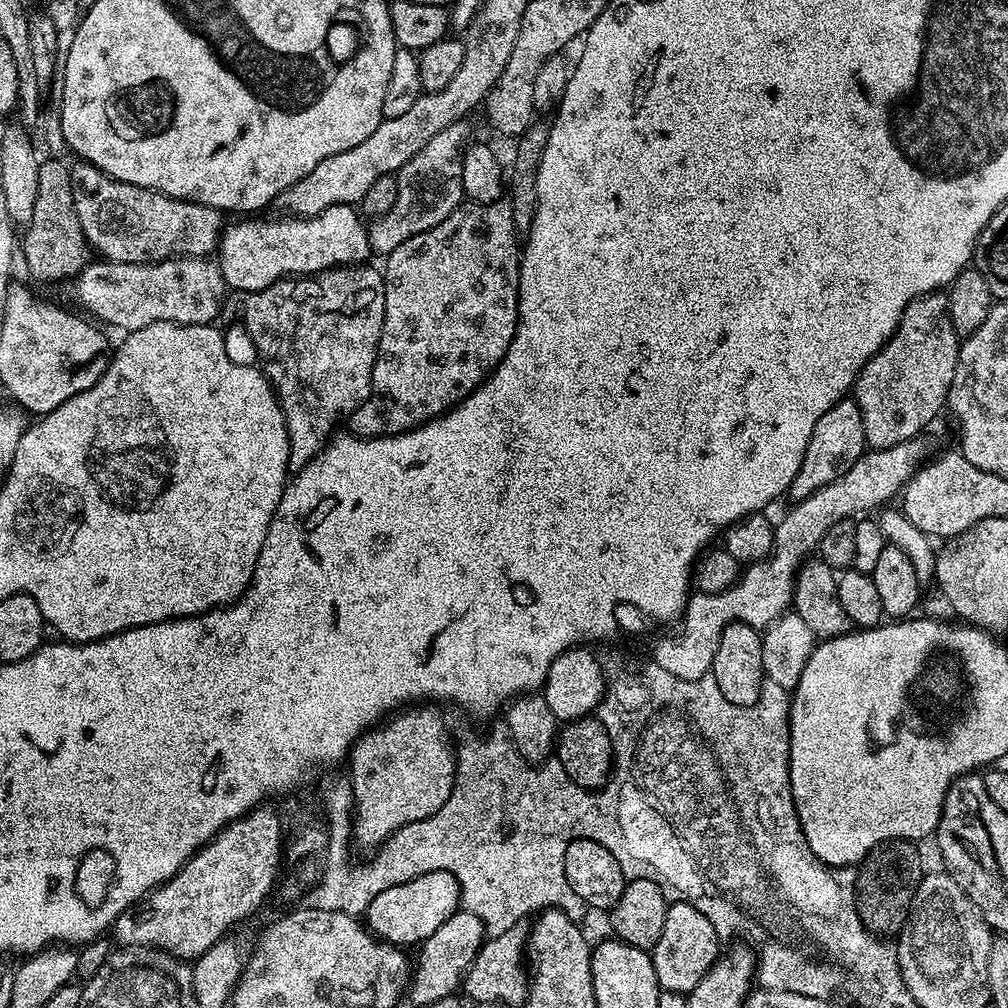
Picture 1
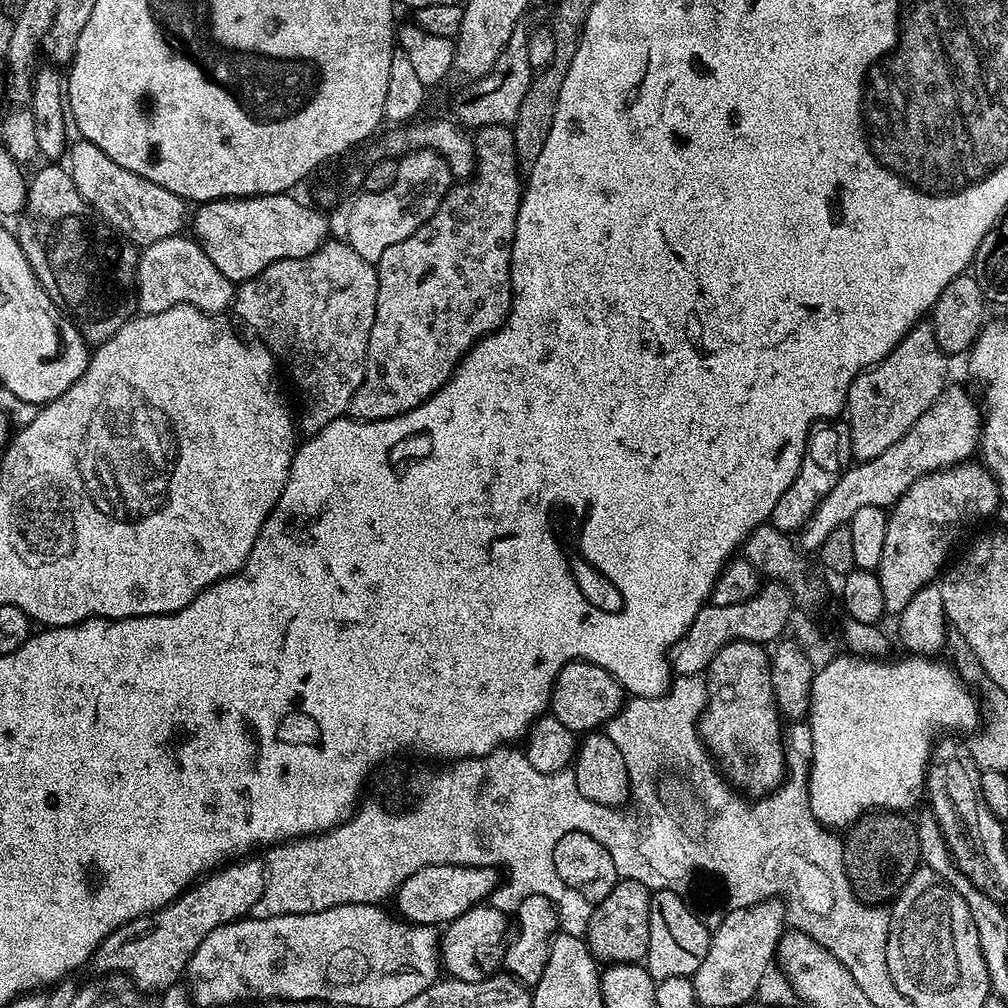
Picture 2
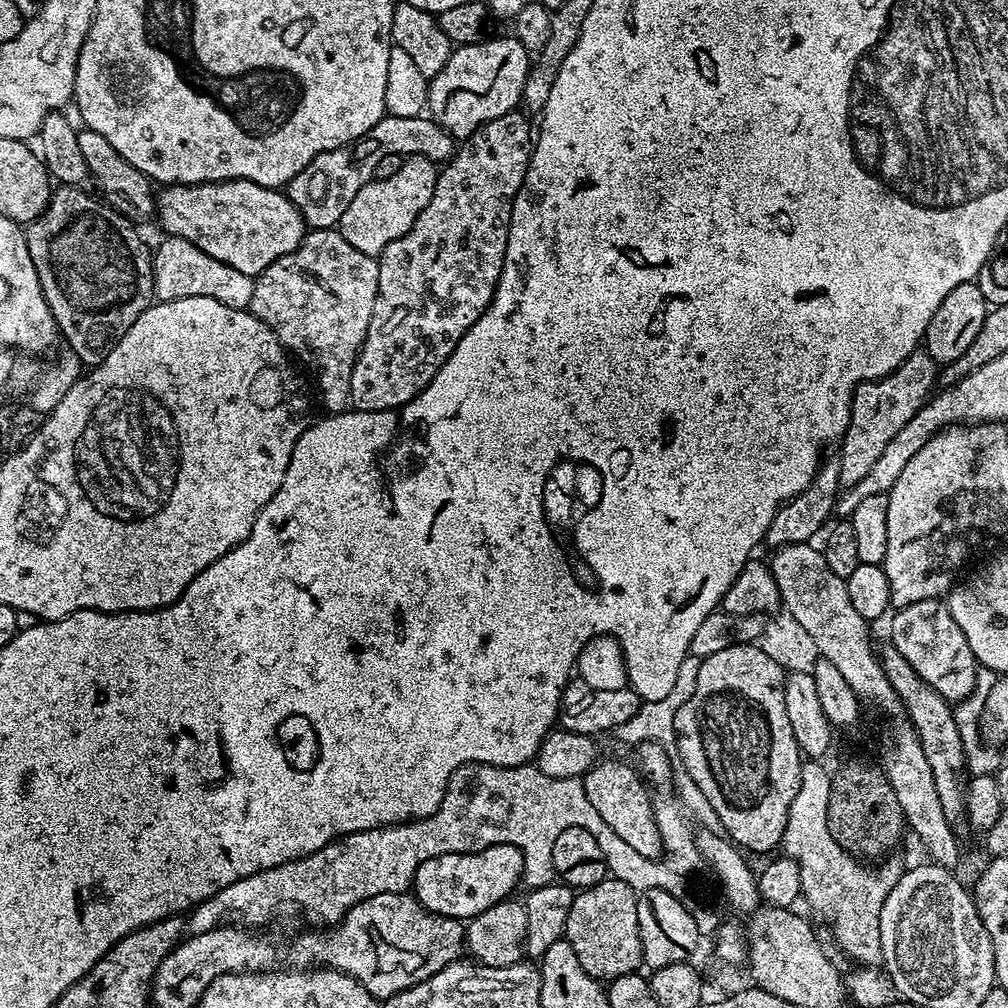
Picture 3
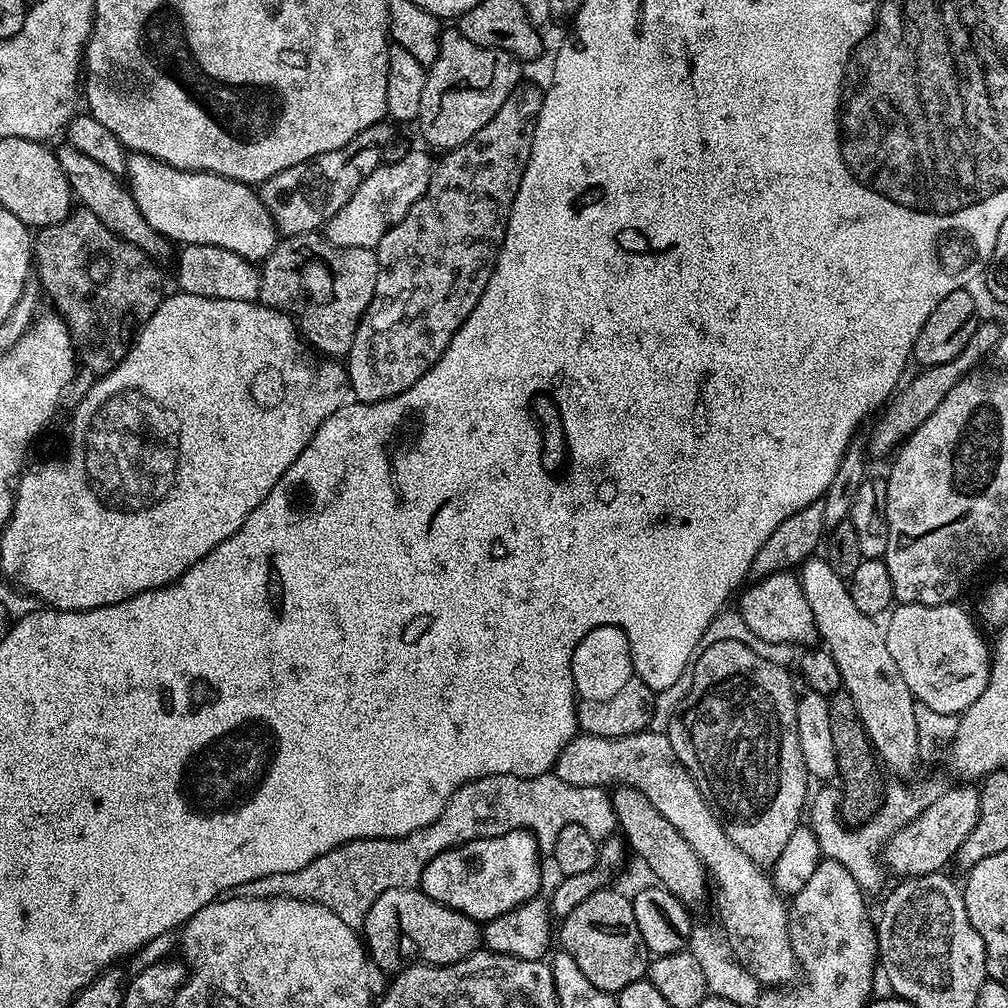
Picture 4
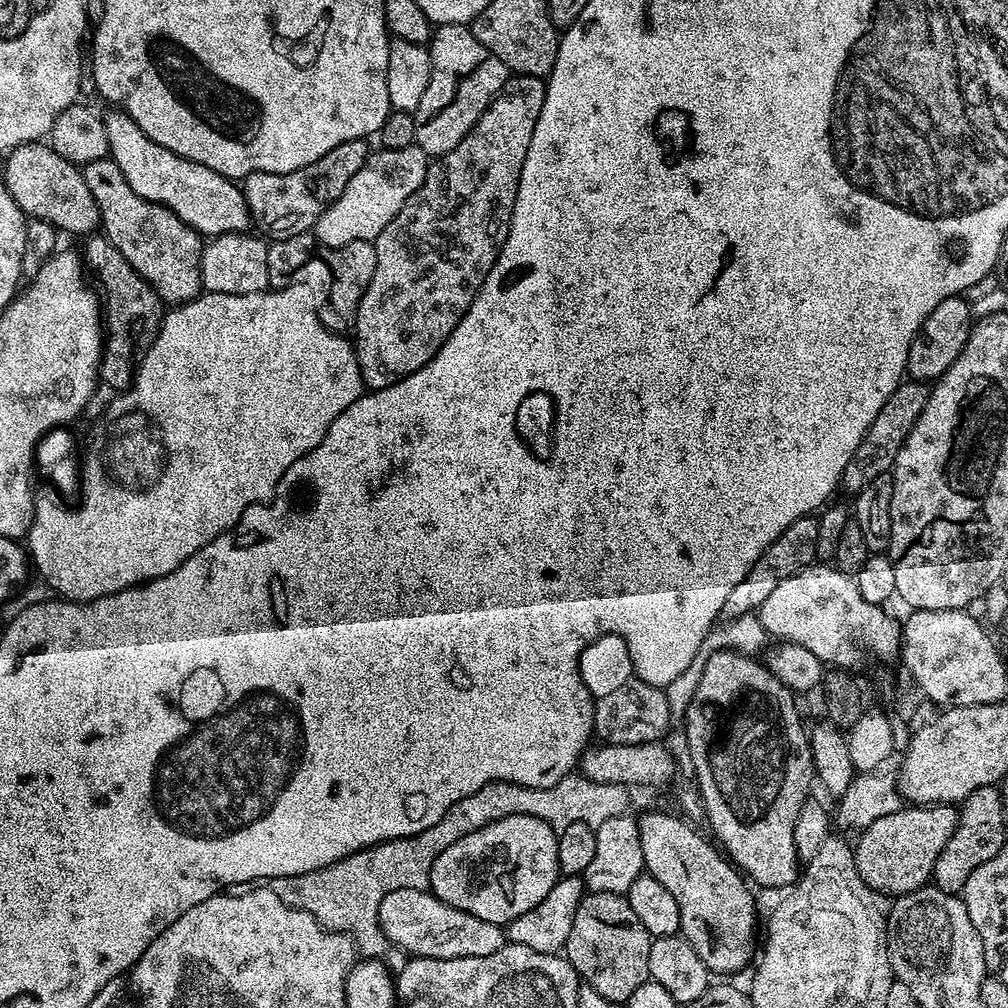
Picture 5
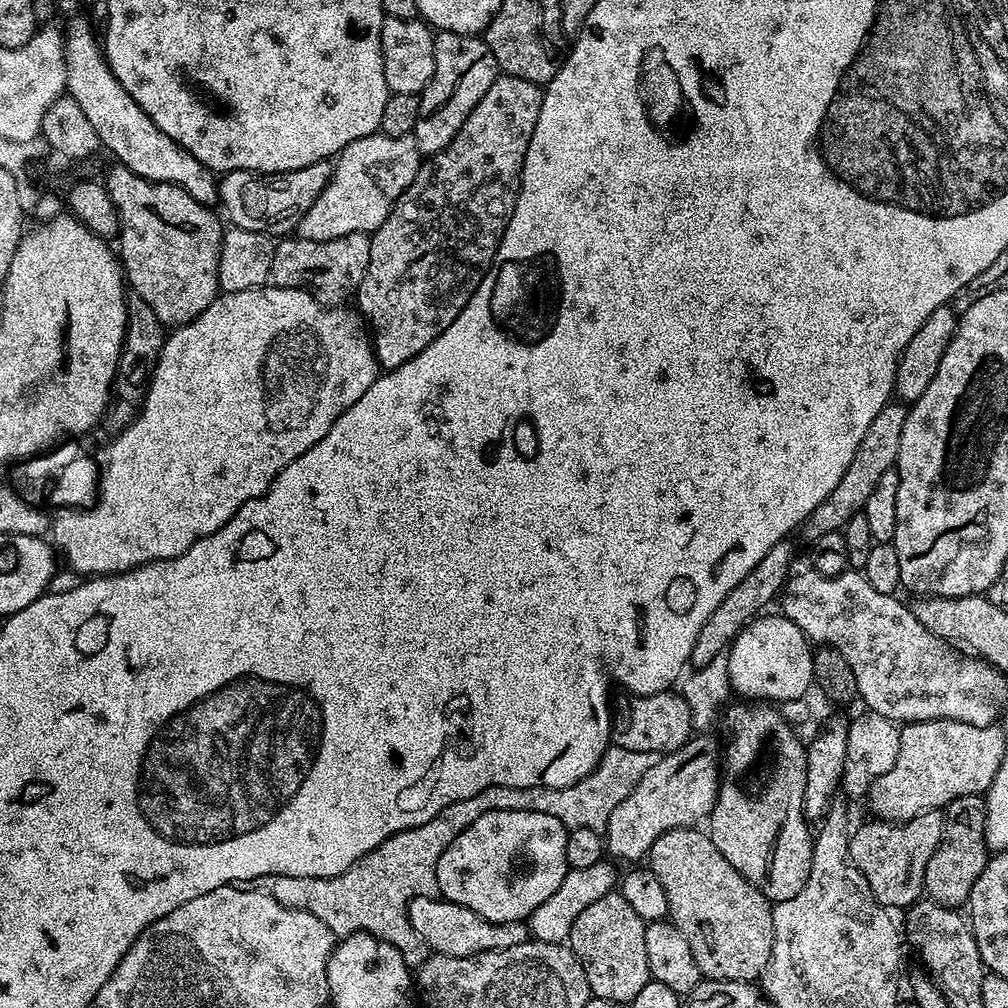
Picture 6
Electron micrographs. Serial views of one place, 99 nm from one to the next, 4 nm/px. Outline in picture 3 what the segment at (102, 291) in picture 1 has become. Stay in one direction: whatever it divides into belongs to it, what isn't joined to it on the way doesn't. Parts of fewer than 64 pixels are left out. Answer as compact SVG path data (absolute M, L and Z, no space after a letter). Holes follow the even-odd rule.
M168 236L154 248L152 258L152 277L154 278L154 296L157 301L177 300L178 298L214 298L231 308L247 309L256 285L253 277L234 270L218 258L210 258L198 246L186 242L177 236Z

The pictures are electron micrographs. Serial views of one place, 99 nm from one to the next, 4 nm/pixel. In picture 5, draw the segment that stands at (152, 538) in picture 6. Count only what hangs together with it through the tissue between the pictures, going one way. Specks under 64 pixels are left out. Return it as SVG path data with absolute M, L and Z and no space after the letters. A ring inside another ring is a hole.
M300 284L280 288L277 292L269 290L258 294L204 292L190 302L175 305L171 310L165 311L164 321L160 323L154 342L143 353L131 388L117 395L103 409L100 429L92 436L92 457L82 464L84 497L81 498L80 505L77 508L67 508L63 499L55 500L52 496L40 495L35 497L32 524L26 537L26 552L30 557L31 567L40 571L37 572L39 579L44 580L57 597L77 602L96 600L99 596L135 588L137 584L157 580L159 576L178 570L178 566L182 566L182 562L202 550L202 546L206 546L223 532L229 532L240 521L240 515L252 504L271 501L286 470L290 470L290 466L294 466L298 458L314 450L314 446L318 446L322 438L326 438L334 418L338 418L338 414L342 414L342 410L346 410L346 406L363 396L365 391L353 341L347 335L331 332L321 322L317 305L312 305L311 294Z

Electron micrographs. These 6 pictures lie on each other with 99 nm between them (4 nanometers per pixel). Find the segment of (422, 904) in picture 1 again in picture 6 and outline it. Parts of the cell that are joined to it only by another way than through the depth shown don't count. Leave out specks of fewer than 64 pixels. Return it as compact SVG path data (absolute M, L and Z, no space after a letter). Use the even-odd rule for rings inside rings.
M494 810L482 814L438 858L440 896L461 904L490 922L524 922L568 873L569 829L550 814L526 810Z

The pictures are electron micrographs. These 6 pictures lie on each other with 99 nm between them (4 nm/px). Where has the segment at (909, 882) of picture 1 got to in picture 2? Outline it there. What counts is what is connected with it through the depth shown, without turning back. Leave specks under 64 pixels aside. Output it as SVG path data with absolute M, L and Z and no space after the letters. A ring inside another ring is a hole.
M898 812L865 814L843 837L846 874L852 893L864 904L884 906L896 899L906 882L921 867L916 824Z

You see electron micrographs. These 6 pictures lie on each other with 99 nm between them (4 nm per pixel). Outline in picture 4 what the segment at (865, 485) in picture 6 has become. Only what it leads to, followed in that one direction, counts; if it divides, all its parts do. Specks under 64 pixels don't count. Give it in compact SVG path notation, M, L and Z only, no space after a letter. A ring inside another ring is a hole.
M981 319L977 323L970 342L966 342L966 346L962 346L962 354L958 354L958 358L950 358L950 362L946 362L942 366L920 368L917 376L912 381L909 379L888 401L880 414L882 415L880 421L873 426L872 433L868 436L867 451L871 455L873 452L876 456L889 455L888 457L891 457L908 439L908 435L914 430L918 430L918 426L922 426L922 422L926 422L926 418L930 418L930 414L934 414L934 410L938 410L942 398L946 398L946 394L950 394L950 390L954 390L954 386L958 386L961 378L969 375L973 370L979 369L976 367L987 356L991 357L995 353L996 347L1000 344L1001 335L1002 329L994 321Z

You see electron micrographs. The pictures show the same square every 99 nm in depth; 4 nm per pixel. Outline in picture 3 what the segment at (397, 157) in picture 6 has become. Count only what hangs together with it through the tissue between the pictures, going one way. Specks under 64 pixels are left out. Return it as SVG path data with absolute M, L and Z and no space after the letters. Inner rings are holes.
M409 156L390 178L372 179L358 194L354 194L354 202L346 206L346 214L342 214L338 230L354 250L362 250L362 254L368 254L372 257L379 257L380 251L390 242L402 238L410 226L426 210L426 202L434 198L434 186L438 168L433 161L425 156Z

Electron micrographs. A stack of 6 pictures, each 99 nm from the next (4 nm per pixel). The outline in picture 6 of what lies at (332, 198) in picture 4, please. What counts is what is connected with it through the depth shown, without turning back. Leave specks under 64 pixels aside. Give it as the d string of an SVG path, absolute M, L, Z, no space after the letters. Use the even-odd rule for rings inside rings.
M319 160L289 172L234 170L223 173L218 180L219 207L224 207L223 215L228 215L237 228L265 232L273 238L287 237L299 229L306 210L310 210L322 190L326 190L333 167L332 160Z

